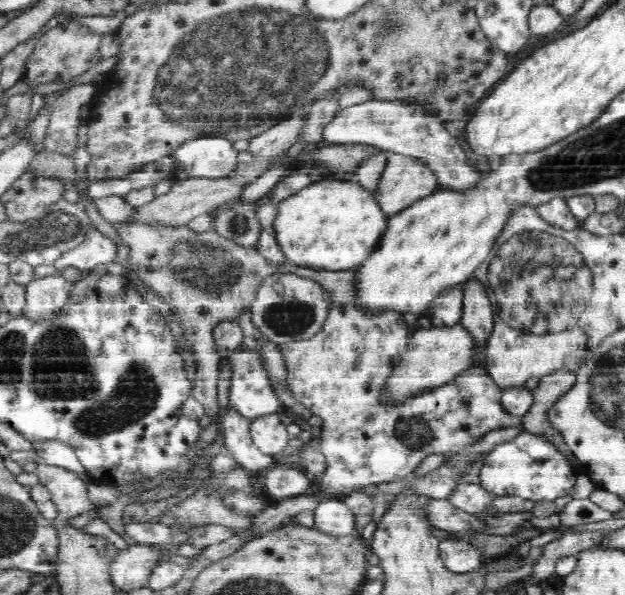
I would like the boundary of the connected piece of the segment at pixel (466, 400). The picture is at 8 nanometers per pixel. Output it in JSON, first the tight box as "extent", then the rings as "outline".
{"extent":[279,306,525,505],"outline":[[[340,306],[329,308],[327,317],[325,317],[325,323],[323,323],[321,331],[317,335],[305,341],[289,342],[279,347],[283,359],[283,366],[285,366],[286,385],[288,385],[292,395],[297,399],[299,405],[303,405],[305,409],[311,411],[312,415],[317,415],[317,417],[321,417],[323,420],[321,428],[323,429],[324,439],[319,450],[327,459],[327,462],[329,462],[329,467],[327,467],[325,475],[316,481],[318,485],[315,488],[315,501],[318,501],[318,505],[323,505],[325,501],[344,502],[353,493],[367,494],[369,489],[379,487],[379,485],[399,483],[399,481],[409,478],[413,471],[429,455],[443,454],[447,461],[457,450],[473,444],[473,441],[479,441],[486,433],[492,432],[493,430],[516,428],[525,431],[523,429],[522,418],[511,417],[509,414],[503,412],[501,402],[499,402],[502,391],[493,384],[491,376],[483,376],[481,372],[470,371],[470,369],[464,371],[459,379],[447,387],[437,388],[436,391],[429,392],[427,395],[417,396],[416,399],[409,400],[404,407],[383,408],[382,405],[381,407],[377,407],[377,393],[379,393],[385,381],[389,379],[390,373],[393,373],[393,368],[398,361],[397,349],[403,349],[405,341],[407,341],[407,329],[403,327],[403,333],[401,333],[401,327],[397,327],[397,315],[383,315],[379,319],[371,320],[365,319],[365,316],[358,315],[357,311],[354,311],[354,307],[345,308]]]}

